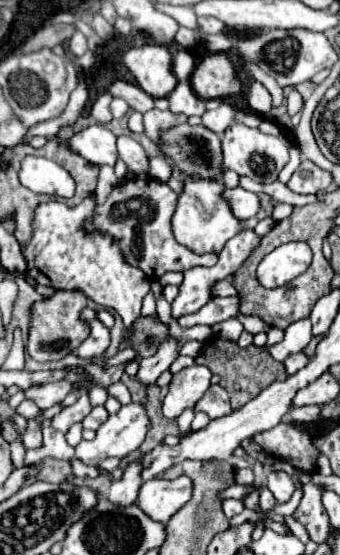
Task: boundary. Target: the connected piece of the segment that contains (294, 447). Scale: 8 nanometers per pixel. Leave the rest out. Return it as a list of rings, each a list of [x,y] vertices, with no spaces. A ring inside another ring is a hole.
[[[278,423],[274,429],[256,433],[254,441],[276,457],[286,457],[294,467],[314,473],[318,451],[312,445],[310,433],[290,423]]]

